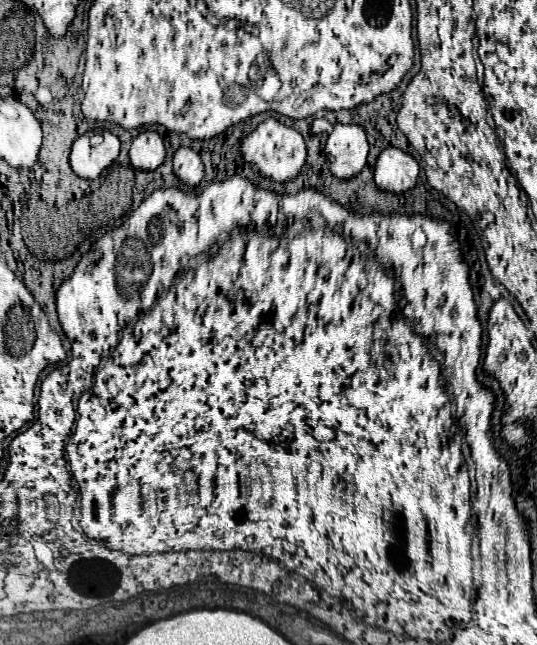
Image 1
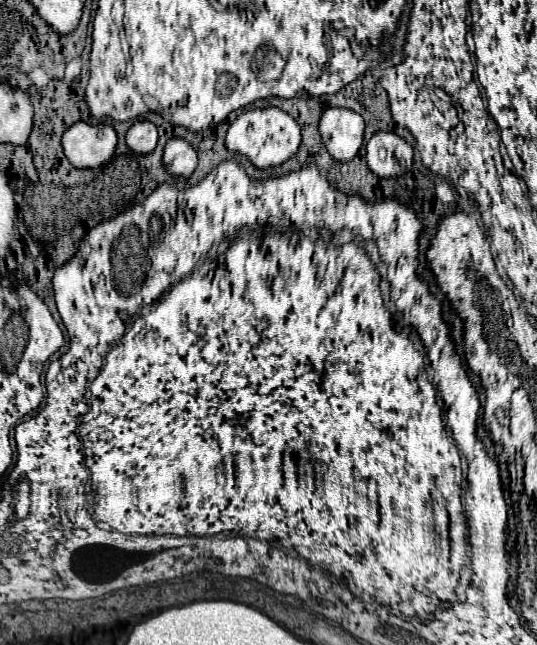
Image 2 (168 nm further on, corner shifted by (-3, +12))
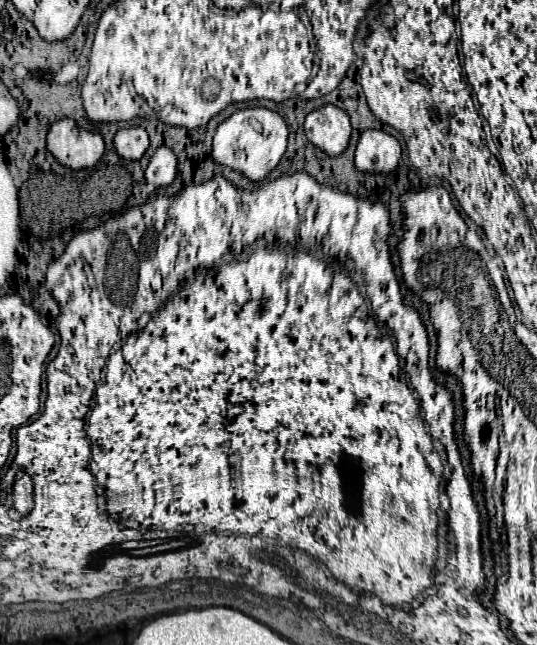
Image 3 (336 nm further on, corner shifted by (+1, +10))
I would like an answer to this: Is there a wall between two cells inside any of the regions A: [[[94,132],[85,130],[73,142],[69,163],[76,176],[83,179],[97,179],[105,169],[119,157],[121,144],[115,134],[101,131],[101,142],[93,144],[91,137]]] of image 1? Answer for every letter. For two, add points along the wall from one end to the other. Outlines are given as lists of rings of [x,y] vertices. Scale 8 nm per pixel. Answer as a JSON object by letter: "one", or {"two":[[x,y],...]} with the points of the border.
{"A":"one"}

